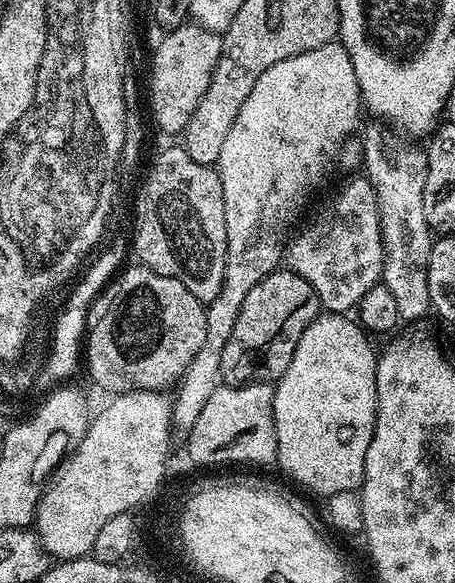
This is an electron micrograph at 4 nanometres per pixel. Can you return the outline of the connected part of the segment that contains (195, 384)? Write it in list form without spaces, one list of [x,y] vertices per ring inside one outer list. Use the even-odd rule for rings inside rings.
[[[334,40],[262,71],[262,79],[254,83],[254,91],[238,111],[218,162],[228,240],[224,286],[213,301],[207,302],[204,346],[182,374],[180,389],[173,396],[172,423],[179,434],[193,429],[206,400],[217,389],[222,351],[230,331],[234,331],[238,311],[242,311],[250,287],[281,268],[292,224],[307,207],[312,192],[335,169],[361,164],[361,142],[352,141],[356,128],[357,133],[361,128],[360,109],[362,113],[354,63],[346,47]]]

